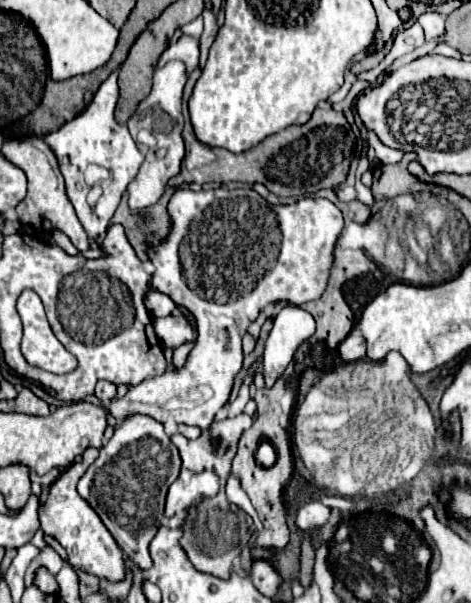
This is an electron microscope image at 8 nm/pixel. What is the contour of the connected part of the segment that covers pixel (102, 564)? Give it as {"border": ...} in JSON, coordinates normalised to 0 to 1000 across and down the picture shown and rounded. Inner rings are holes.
{"border":[[[185,743],[163,766],[155,766],[142,779],[130,783],[130,789],[108,803],[100,833],[83,839],[83,862],[87,862],[87,879],[100,889],[113,889],[142,912],[146,934],[157,942],[202,952],[231,965],[253,965],[265,959],[270,945],[261,915],[231,879],[214,872],[214,859],[206,859],[202,846],[159,813],[172,786],[180,786],[180,779],[202,766],[206,753],[210,753],[206,743]]]}

